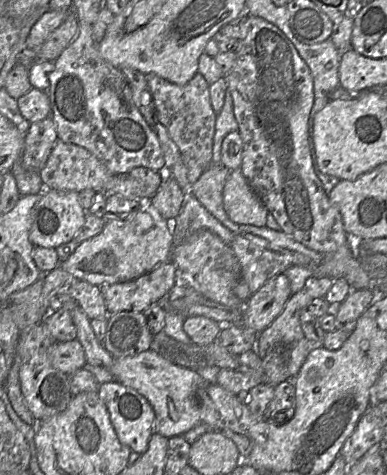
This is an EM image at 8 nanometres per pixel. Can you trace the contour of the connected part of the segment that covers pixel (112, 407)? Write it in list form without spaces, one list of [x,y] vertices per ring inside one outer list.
[[[119,382],[99,384],[98,396],[107,408],[119,441],[141,455],[153,433],[155,413],[148,400]]]

